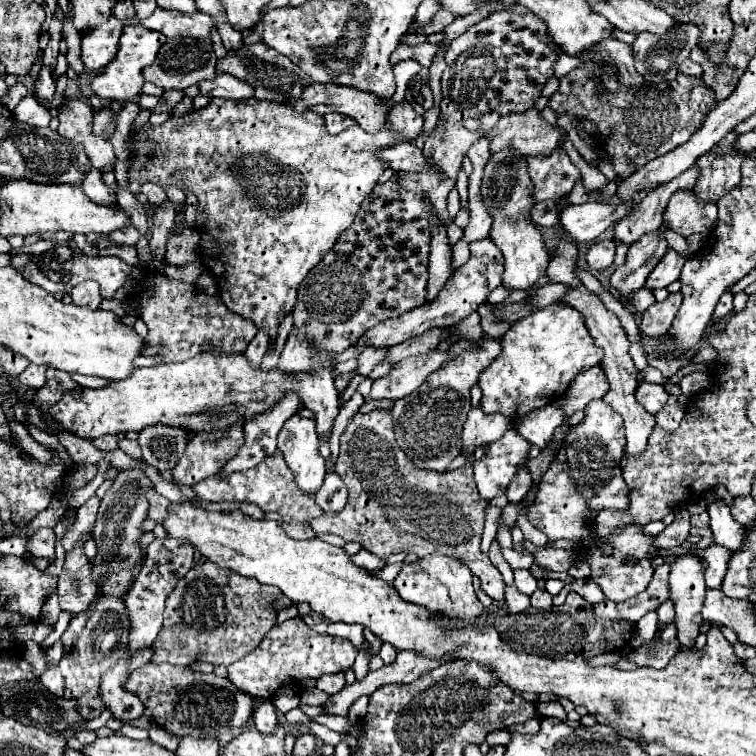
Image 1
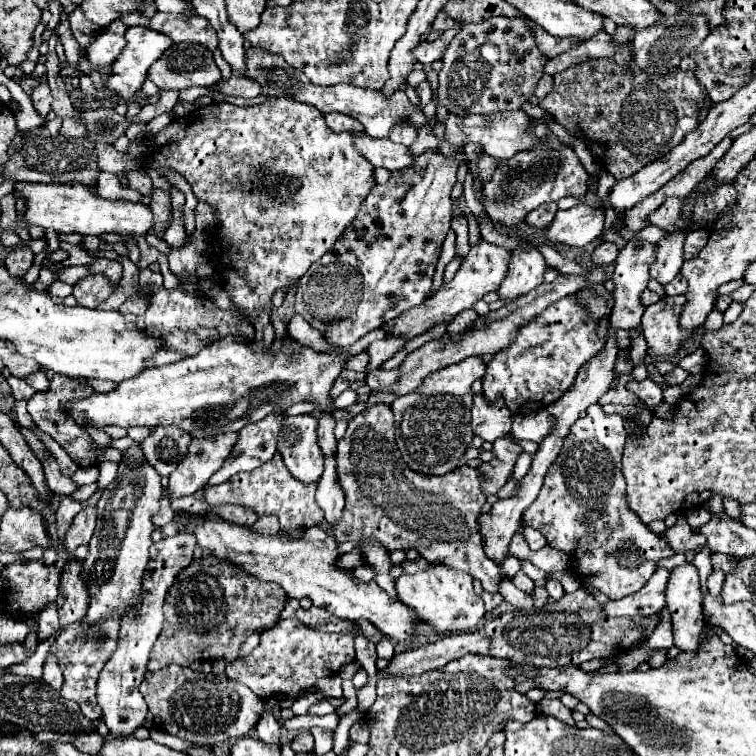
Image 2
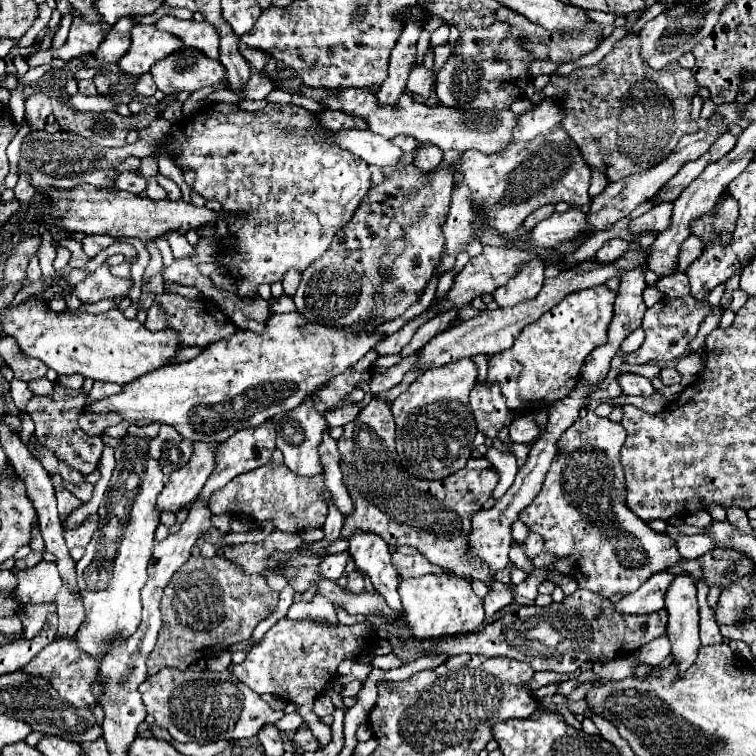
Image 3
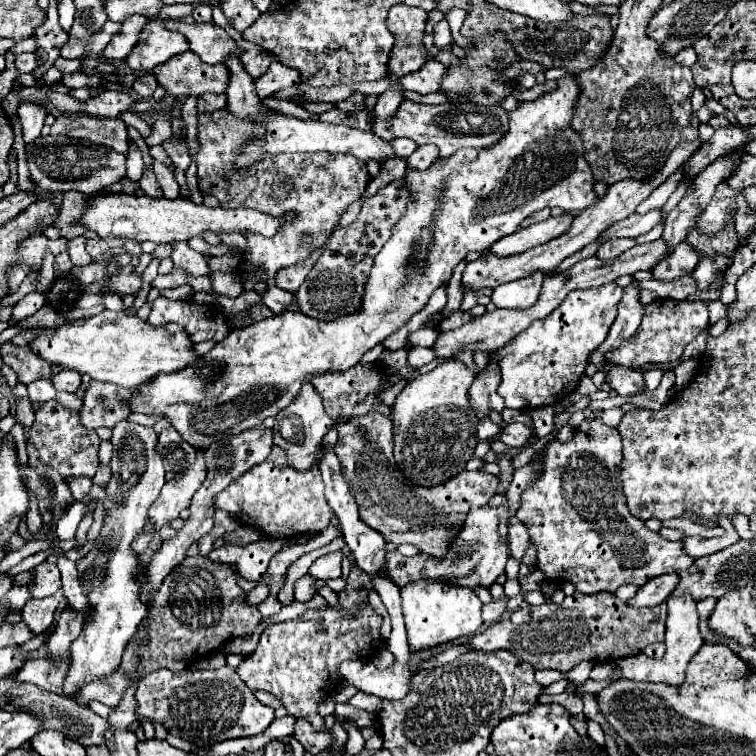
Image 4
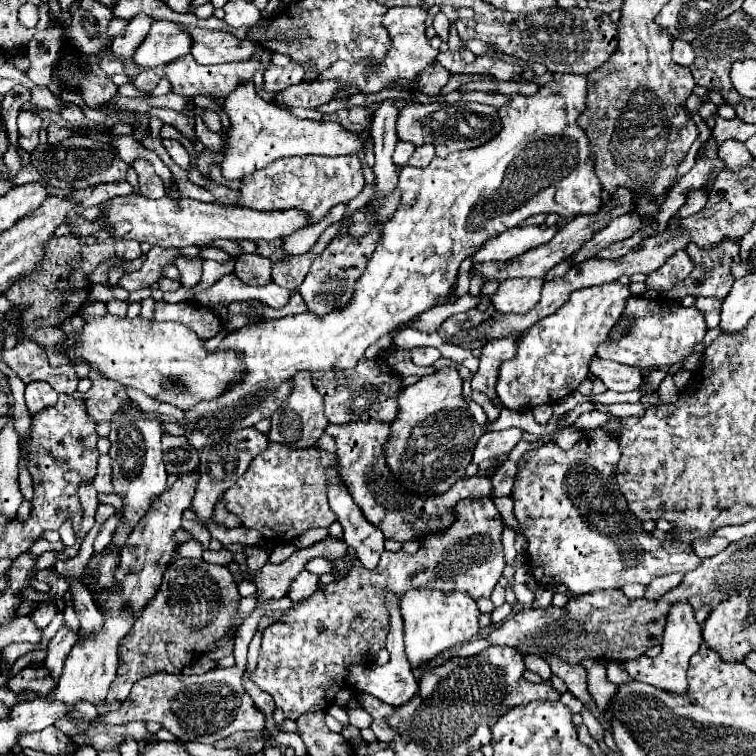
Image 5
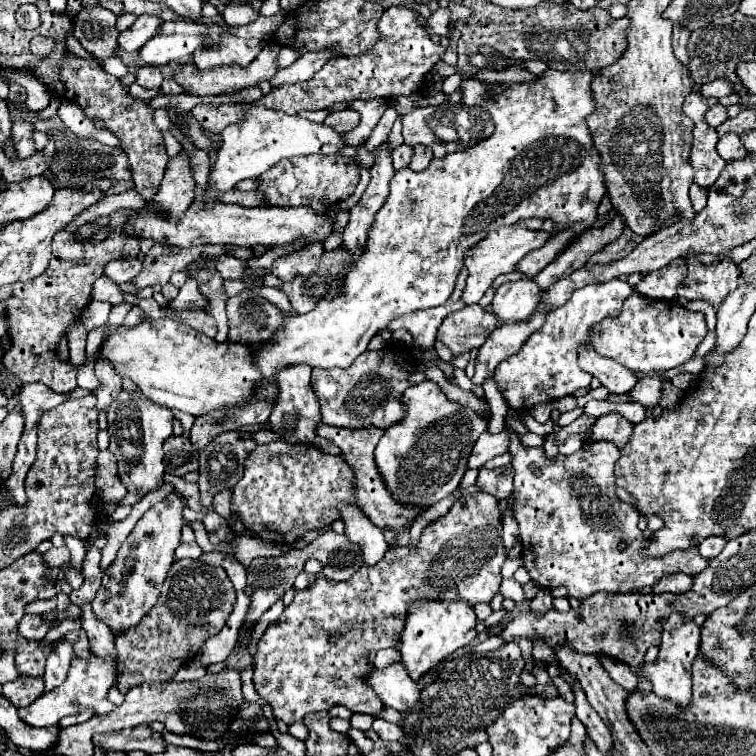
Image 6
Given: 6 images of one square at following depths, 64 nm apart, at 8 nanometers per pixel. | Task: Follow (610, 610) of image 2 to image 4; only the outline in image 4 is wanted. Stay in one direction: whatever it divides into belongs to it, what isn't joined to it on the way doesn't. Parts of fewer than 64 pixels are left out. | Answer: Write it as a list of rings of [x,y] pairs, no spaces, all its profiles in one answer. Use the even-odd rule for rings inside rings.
[[[662,574],[662,578],[650,578],[650,582],[646,582],[646,586],[642,586],[630,600],[630,606],[658,606],[658,602],[664,602],[670,590],[674,590],[678,578],[678,574]]]

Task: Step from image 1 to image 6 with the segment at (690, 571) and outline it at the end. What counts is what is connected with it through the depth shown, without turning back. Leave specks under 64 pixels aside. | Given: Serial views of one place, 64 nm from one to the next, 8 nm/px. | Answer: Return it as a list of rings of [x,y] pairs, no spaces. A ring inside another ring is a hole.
[[[672,614],[664,624],[658,660],[654,664],[646,662],[642,664],[646,678],[652,680],[654,694],[658,698],[676,704],[680,710],[686,710],[692,702],[692,662],[698,656],[698,644],[700,644],[700,628],[692,620],[686,620],[680,614]]]

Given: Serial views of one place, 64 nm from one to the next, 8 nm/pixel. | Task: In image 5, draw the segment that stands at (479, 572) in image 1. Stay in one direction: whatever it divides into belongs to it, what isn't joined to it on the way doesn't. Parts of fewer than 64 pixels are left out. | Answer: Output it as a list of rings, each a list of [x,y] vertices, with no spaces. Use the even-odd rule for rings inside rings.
[[[348,422],[348,424],[330,424],[326,426],[326,434],[336,440],[336,454],[340,458],[340,474],[348,486],[350,496],[360,506],[368,522],[378,526],[386,538],[408,542],[414,534],[426,536],[434,530],[442,530],[452,522],[452,508],[462,498],[480,498],[490,496],[490,480],[484,476],[462,478],[454,490],[442,494],[442,498],[414,498],[404,490],[394,486],[394,478],[390,478],[390,470],[382,462],[382,442],[388,438],[390,424],[382,422]],[[314,558],[306,564],[306,570],[316,574],[316,576],[324,576],[324,574],[330,574],[332,572],[332,564],[324,562],[324,558]]]

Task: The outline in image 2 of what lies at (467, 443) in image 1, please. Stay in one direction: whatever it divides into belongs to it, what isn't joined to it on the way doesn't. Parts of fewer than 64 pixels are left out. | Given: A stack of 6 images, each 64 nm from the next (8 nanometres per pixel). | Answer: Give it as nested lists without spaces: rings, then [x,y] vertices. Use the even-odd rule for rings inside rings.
[[[474,394],[472,404],[472,428],[474,434],[486,442],[494,442],[510,432],[512,412],[504,406],[504,400],[498,398],[488,402],[484,394]]]

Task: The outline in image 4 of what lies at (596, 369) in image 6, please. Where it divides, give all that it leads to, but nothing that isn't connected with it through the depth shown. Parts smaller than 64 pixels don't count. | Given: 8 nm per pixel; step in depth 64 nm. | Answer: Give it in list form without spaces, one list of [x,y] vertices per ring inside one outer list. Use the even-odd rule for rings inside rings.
[[[604,362],[602,370],[606,372],[606,382],[610,384],[612,390],[616,390],[620,396],[636,394],[644,388],[644,378],[642,372],[628,368],[628,366],[618,366],[612,362]]]

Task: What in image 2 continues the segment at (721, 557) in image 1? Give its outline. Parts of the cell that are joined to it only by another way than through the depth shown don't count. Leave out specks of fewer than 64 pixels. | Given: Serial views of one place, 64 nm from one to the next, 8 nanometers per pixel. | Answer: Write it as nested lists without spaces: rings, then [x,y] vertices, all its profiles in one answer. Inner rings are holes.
[[[712,572],[708,578],[708,592],[712,596],[718,596],[722,590],[722,584],[724,584],[724,576],[720,572]]]

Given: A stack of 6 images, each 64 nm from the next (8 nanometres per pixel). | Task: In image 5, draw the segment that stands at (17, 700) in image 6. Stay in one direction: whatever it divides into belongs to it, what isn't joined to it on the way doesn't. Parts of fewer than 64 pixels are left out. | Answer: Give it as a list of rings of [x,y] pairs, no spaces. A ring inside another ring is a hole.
[[[24,668],[16,676],[12,676],[6,684],[10,692],[14,692],[18,698],[22,698],[26,692],[36,692],[36,694],[48,694],[56,684],[46,678],[46,668]]]

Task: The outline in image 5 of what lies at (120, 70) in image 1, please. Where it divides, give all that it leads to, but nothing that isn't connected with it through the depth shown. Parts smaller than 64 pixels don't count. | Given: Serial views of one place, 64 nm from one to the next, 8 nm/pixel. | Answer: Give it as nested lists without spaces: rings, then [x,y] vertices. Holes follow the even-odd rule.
[[[158,20],[150,28],[150,34],[134,52],[134,62],[144,68],[166,66],[192,50],[192,36],[182,24]]]

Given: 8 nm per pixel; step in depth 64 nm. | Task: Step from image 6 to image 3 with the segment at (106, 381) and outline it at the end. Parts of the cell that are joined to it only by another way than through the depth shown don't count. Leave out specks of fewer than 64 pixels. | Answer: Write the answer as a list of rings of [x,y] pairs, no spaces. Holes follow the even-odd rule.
[[[94,382],[94,388],[92,388],[92,390],[88,392],[88,396],[86,396],[86,406],[94,404],[94,402],[98,402],[98,400],[104,400],[104,398],[108,398],[108,396],[114,396],[114,394],[118,394],[118,392],[122,392],[122,386],[118,386],[118,384]],[[82,412],[78,422],[80,422],[80,428],[82,428],[86,434],[98,436],[98,434],[102,434],[102,432],[104,432],[104,428],[106,428],[106,426],[120,424],[120,422],[122,422],[122,416],[118,416],[118,412],[108,412],[108,414]]]

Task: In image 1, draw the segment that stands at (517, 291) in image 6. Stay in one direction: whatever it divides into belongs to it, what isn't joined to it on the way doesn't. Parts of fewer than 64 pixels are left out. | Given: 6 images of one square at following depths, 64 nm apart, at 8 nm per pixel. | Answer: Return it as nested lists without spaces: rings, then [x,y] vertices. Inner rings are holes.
[[[508,150],[492,154],[482,176],[482,200],[494,218],[490,238],[504,254],[504,280],[502,286],[508,290],[530,290],[540,276],[544,276],[550,254],[544,248],[542,236],[530,222],[530,178],[526,178],[524,156],[512,156]]]

